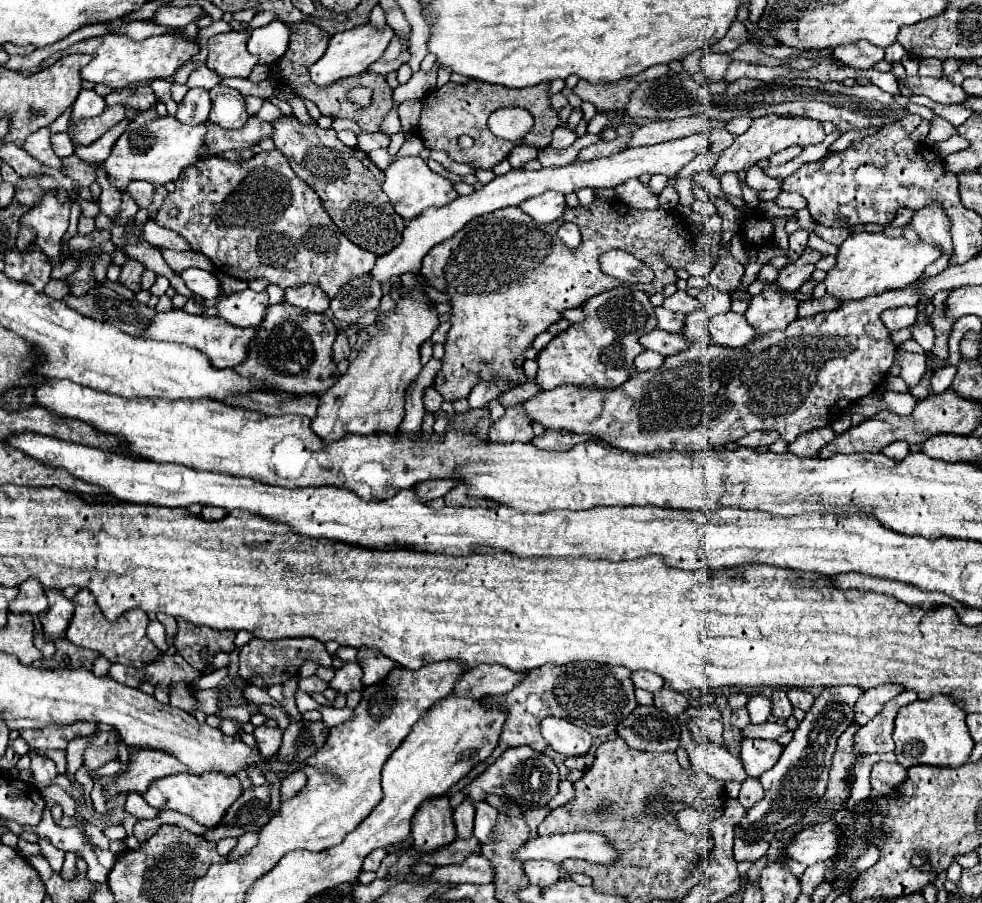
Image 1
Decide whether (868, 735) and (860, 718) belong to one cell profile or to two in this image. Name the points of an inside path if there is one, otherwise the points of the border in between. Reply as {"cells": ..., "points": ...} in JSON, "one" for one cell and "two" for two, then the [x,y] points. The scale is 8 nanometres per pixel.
{"cells":"two","points":[[861,726],[864,726],[877,716],[885,707],[885,704],[895,698],[895,696],[898,696],[904,689]]}

